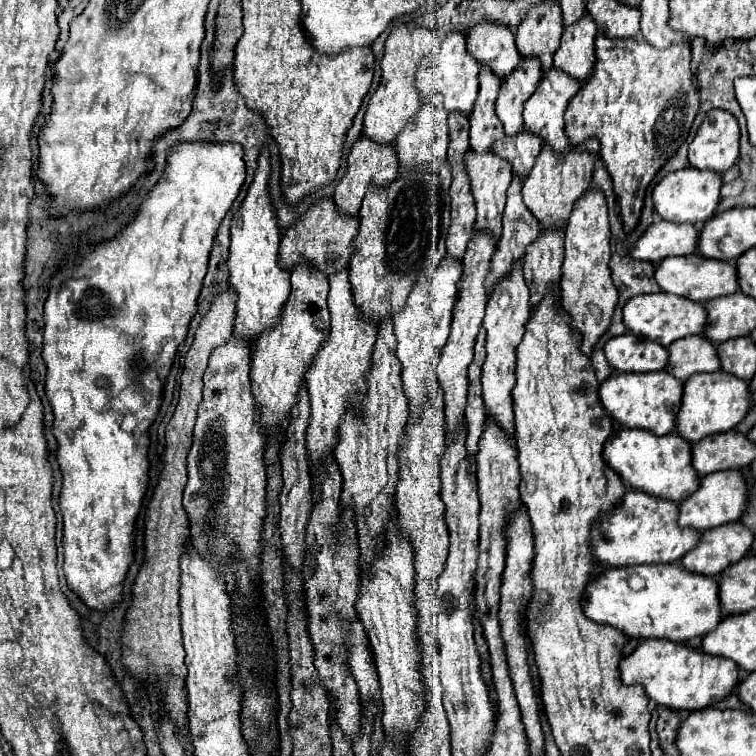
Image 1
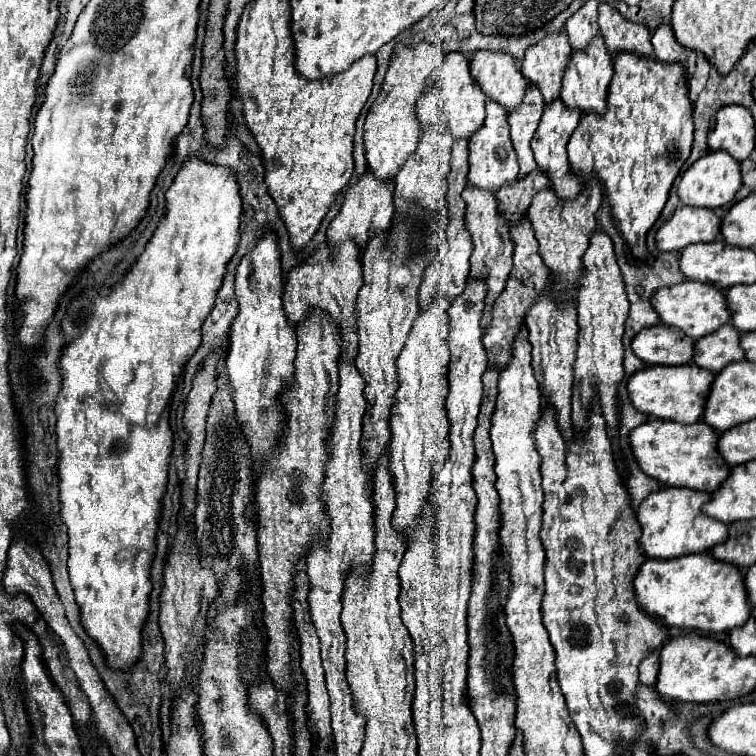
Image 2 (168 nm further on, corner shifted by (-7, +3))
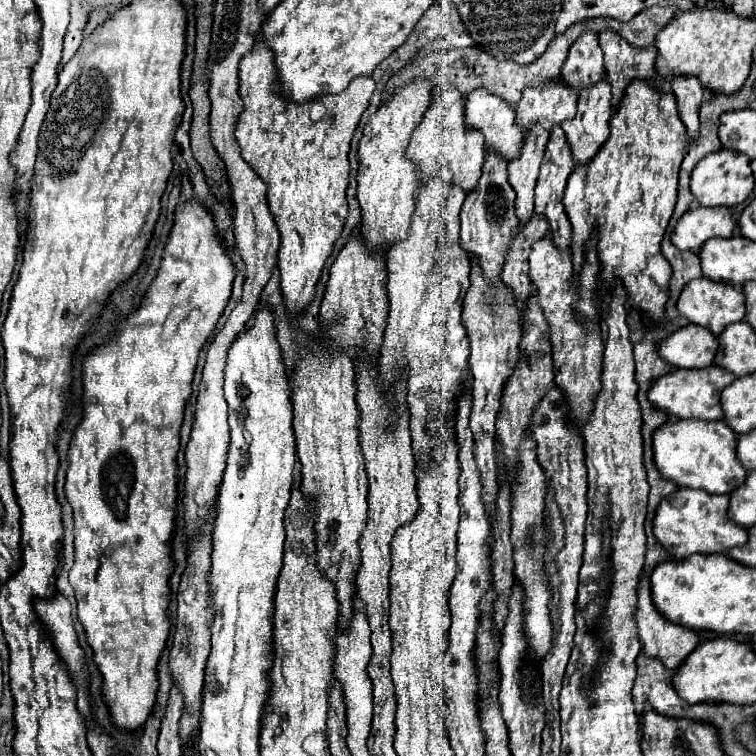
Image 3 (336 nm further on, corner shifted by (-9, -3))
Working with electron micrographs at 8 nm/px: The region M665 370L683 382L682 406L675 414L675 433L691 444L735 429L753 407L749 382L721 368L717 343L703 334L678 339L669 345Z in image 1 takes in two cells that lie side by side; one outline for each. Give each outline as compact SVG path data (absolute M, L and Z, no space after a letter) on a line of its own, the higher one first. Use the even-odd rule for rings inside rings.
M703 334L678 339L667 348L669 358L665 370L682 382L698 373L721 369L717 343Z
M722 368L714 372L698 373L683 382L682 406L675 414L675 433L691 444L705 437L735 429L753 407L749 382L739 379Z

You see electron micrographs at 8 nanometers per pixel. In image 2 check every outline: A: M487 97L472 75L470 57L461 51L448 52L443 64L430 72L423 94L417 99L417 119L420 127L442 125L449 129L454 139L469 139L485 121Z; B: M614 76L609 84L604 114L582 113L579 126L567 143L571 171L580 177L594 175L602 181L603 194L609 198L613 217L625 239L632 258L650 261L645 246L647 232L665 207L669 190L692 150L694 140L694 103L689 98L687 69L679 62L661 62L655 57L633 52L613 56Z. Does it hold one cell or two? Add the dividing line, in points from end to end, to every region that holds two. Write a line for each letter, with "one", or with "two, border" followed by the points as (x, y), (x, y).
A: one
B: one

